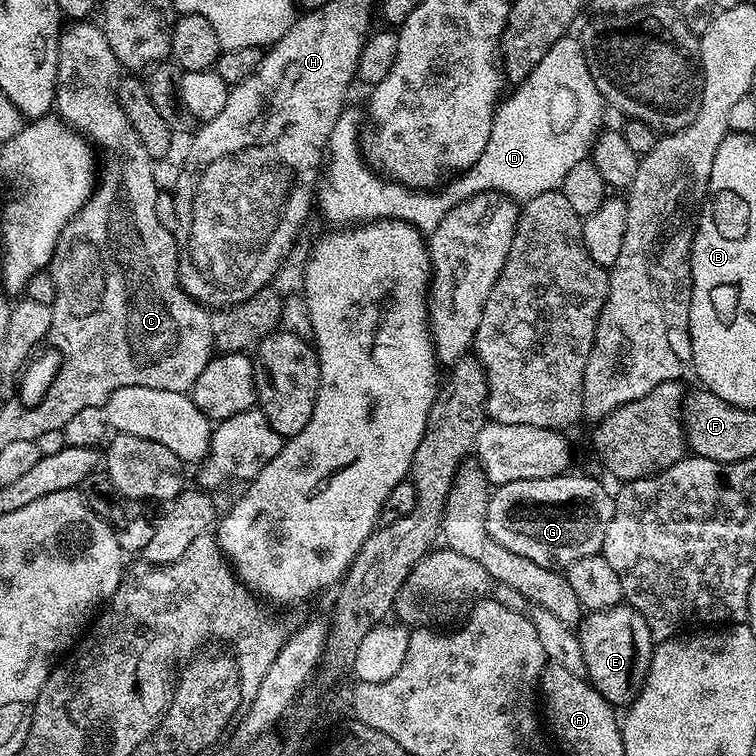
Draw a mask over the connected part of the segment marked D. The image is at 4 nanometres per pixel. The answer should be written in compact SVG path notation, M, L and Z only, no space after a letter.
M569 34L554 42L554 46L546 50L542 62L538 62L538 66L530 70L526 79L519 81L513 88L516 89L513 90L512 97L508 101L505 99L496 109L490 126L490 142L486 142L482 158L478 158L474 166L453 175L447 181L448 188L441 187L439 190L408 188L404 184L389 182L379 172L369 168L360 150L360 116L352 106L345 107L338 122L334 122L334 130L328 139L328 157L318 181L318 212L320 208L321 214L332 223L329 224L332 226L355 226L367 224L369 220L401 220L414 225L419 232L430 234L452 209L453 204L461 204L471 196L483 192L500 192L517 202L527 202L538 194L557 191L573 166L589 159L592 145L602 128L600 119L606 111L604 95L598 90L598 86L594 86L594 78L590 78L590 66L586 66L579 39Z

